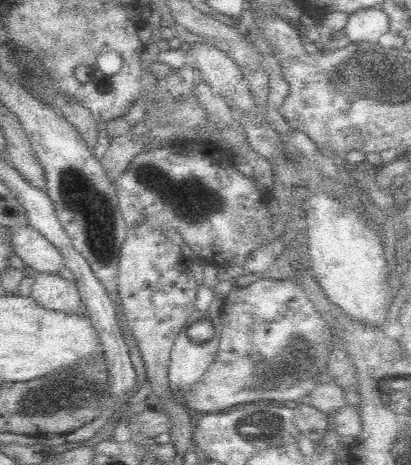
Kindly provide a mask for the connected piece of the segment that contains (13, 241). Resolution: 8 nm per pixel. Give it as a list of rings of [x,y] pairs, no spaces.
[[[16,226],[10,230],[10,246],[30,274],[58,274],[66,264],[60,252],[32,226]]]

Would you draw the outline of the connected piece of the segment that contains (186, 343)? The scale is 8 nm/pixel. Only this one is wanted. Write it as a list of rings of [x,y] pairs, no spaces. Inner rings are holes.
[[[188,328],[182,330],[172,346],[172,354],[170,354],[170,372],[168,372],[168,380],[170,386],[174,390],[182,388],[190,388],[194,386],[210,368],[210,364],[214,364],[214,358],[218,354],[218,342],[210,344],[196,344],[190,340],[188,336]]]

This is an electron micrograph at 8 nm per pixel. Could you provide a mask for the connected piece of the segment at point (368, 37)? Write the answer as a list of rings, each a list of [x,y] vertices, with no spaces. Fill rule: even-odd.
[[[380,6],[358,10],[348,18],[348,24],[338,38],[348,44],[378,44],[378,38],[390,30],[388,20],[390,18]]]

